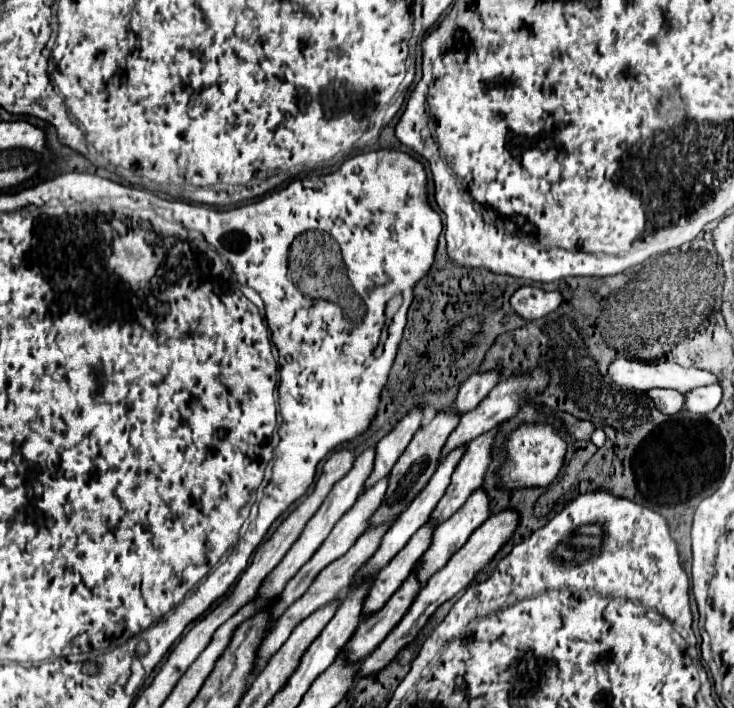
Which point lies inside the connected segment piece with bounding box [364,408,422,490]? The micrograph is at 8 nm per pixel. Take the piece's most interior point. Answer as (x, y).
(390, 448)

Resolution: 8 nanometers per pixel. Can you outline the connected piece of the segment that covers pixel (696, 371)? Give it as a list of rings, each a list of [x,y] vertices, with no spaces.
[[[618,358],[610,366],[610,378],[614,384],[630,390],[652,390],[652,388],[670,388],[678,392],[690,392],[698,386],[718,384],[718,378],[712,372],[700,368],[682,368],[674,362],[642,362]]]

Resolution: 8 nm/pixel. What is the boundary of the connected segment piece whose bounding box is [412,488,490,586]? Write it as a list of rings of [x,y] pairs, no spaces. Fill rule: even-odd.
[[[478,488],[478,492],[470,496],[470,500],[466,502],[466,508],[462,508],[458,516],[452,516],[446,524],[442,524],[442,528],[434,530],[428,550],[418,558],[418,562],[412,568],[418,582],[424,586],[432,574],[444,568],[450,556],[466,544],[470,534],[482,522],[486,522],[488,516],[490,516],[490,510],[486,504],[486,492]]]

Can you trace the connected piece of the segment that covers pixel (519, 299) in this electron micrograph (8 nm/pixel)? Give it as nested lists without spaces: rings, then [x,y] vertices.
[[[522,286],[512,294],[510,304],[522,318],[536,320],[536,318],[542,318],[542,316],[554,312],[562,304],[562,300],[564,298],[558,290],[544,292],[538,286]]]

